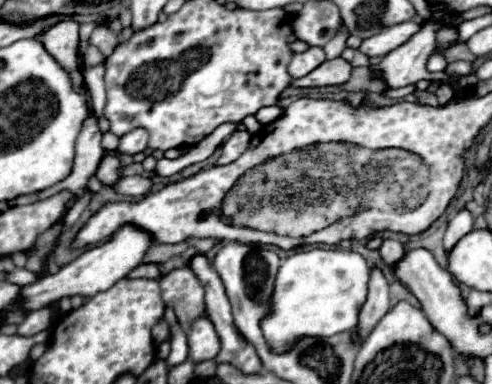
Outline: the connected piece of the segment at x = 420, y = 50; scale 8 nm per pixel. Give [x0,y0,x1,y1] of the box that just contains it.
[371,22,437,88]

